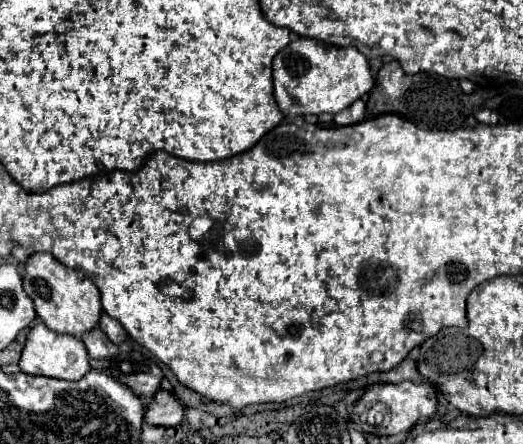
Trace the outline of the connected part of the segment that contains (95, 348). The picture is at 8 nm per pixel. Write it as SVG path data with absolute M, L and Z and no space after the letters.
M99 328L89 330L89 334L83 334L81 340L85 342L91 358L107 358L107 356L115 356L119 352L117 346Z

